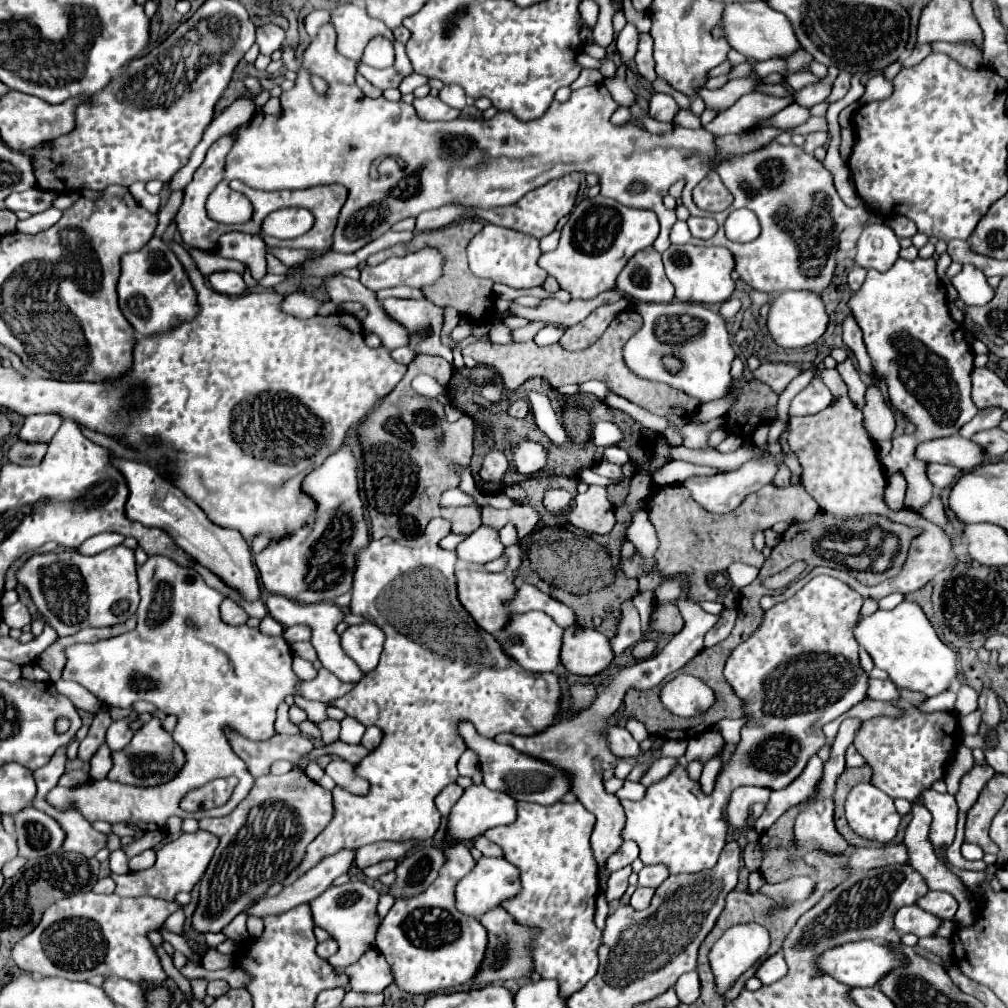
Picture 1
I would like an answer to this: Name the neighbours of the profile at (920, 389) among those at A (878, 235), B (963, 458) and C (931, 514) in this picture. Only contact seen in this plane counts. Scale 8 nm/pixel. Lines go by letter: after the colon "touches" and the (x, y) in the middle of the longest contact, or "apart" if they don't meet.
A: touches (885, 270)
B: touches (929, 440)
C: touches (927, 502)

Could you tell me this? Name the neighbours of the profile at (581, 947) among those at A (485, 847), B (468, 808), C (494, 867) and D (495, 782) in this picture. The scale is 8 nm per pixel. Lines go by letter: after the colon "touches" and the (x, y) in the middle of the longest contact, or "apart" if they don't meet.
A: touches (495, 843)
B: touches (505, 824)
C: touches (519, 879)
D: touches (537, 803)

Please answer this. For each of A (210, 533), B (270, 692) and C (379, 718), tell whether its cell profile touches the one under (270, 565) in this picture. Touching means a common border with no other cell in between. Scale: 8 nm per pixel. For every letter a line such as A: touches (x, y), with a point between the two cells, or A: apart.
A: touches (257, 572)
B: touches (301, 602)
C: touches (356, 564)

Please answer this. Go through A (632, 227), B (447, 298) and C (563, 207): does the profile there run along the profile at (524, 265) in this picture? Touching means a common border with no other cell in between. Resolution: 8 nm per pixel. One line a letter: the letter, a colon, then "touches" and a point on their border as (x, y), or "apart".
A: touches (541, 266)
B: touches (467, 258)
C: touches (512, 228)

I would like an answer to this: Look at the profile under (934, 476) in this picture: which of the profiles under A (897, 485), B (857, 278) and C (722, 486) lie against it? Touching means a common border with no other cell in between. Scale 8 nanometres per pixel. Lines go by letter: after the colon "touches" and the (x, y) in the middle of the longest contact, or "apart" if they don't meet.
A: apart
B: apart
C: apart

